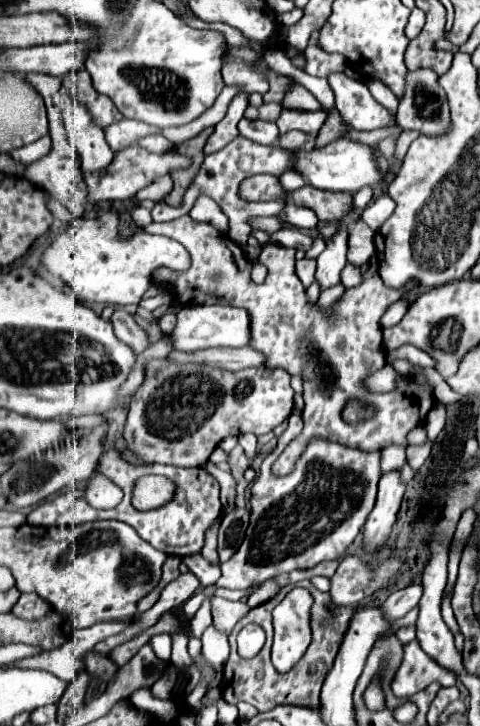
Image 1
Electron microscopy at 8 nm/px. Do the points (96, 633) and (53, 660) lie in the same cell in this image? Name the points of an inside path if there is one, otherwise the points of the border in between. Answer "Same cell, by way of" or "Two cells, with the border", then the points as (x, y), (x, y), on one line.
Same cell, by way of (84, 643), (66, 649)

